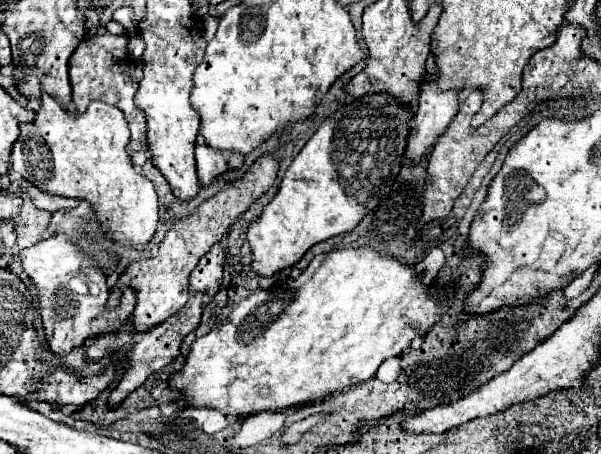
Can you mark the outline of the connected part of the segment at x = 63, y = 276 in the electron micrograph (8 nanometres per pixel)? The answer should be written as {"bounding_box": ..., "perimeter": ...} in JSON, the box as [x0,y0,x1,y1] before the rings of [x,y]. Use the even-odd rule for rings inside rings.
{"bounding_box":[19,233,137,355],"perimeter":[[[55,233],[49,239],[43,239],[33,247],[23,249],[19,255],[23,261],[23,269],[37,285],[39,309],[47,333],[47,343],[55,353],[65,355],[73,347],[83,345],[83,341],[89,337],[117,331],[119,325],[133,313],[137,299],[133,289],[123,289],[121,303],[113,311],[105,309],[109,289],[105,283],[103,269],[91,255],[83,253],[79,245],[65,233]]]}

